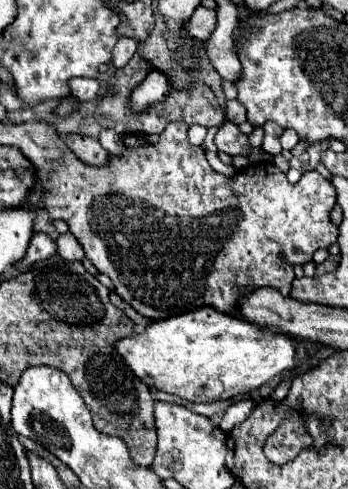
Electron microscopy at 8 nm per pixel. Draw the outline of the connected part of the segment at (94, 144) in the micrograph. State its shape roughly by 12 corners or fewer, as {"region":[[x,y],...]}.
{"region":[[71,134],[65,142],[81,162],[107,166],[97,138]]}

